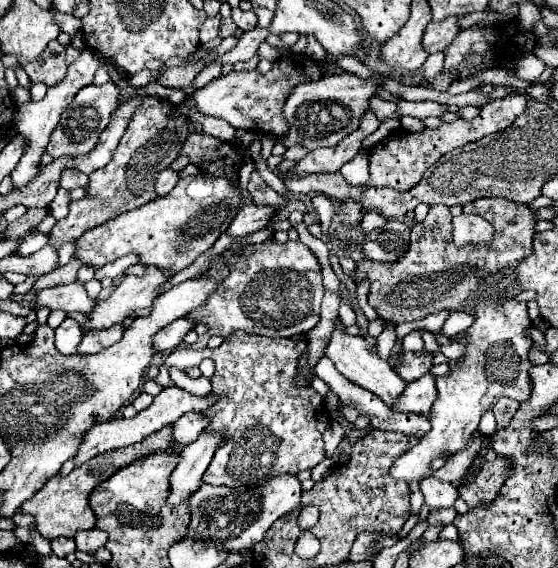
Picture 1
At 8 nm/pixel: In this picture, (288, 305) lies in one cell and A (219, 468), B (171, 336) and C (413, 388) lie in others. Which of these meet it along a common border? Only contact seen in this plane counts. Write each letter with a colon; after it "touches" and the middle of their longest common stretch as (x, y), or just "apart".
A: touches (258, 335)
B: touches (193, 318)
C: apart

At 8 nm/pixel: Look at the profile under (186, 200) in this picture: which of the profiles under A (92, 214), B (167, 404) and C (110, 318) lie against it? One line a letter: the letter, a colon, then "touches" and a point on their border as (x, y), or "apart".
A: touches (114, 217)
B: apart
C: touches (159, 270)

